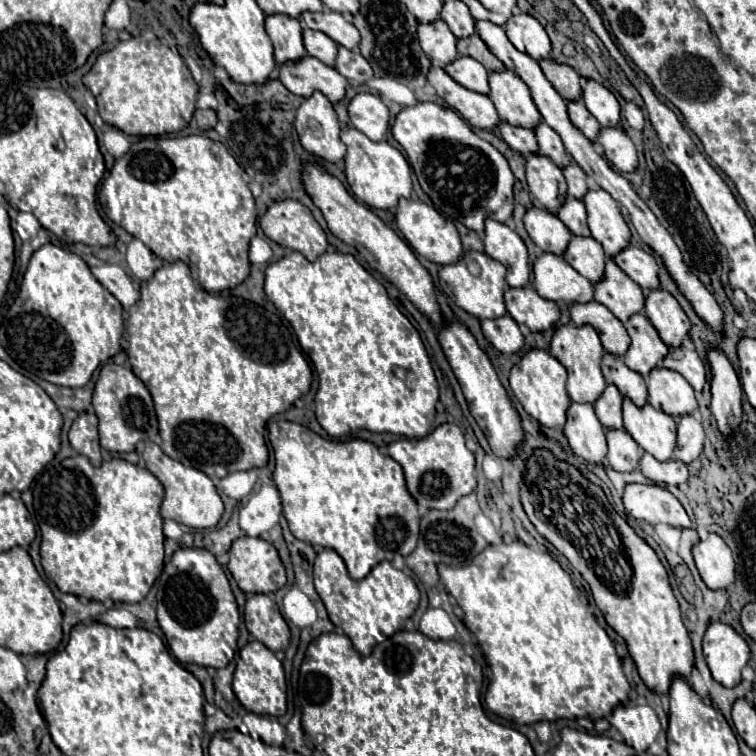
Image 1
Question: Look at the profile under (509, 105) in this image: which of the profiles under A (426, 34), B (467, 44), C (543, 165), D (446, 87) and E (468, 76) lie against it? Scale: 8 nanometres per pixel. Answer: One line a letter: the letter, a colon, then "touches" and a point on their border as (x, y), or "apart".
A: apart
B: touches (496, 71)
C: apart
D: touches (495, 107)
E: touches (488, 83)

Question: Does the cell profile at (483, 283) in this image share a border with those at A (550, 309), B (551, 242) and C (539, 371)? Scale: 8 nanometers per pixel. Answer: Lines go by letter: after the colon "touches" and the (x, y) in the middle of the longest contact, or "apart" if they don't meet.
A: touches (504, 301)
B: apart
C: apart

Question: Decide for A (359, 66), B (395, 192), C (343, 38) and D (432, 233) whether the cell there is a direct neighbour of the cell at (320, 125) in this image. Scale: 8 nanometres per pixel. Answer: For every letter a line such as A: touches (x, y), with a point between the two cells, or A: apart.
A: apart
B: touches (345, 146)
C: apart
D: apart

